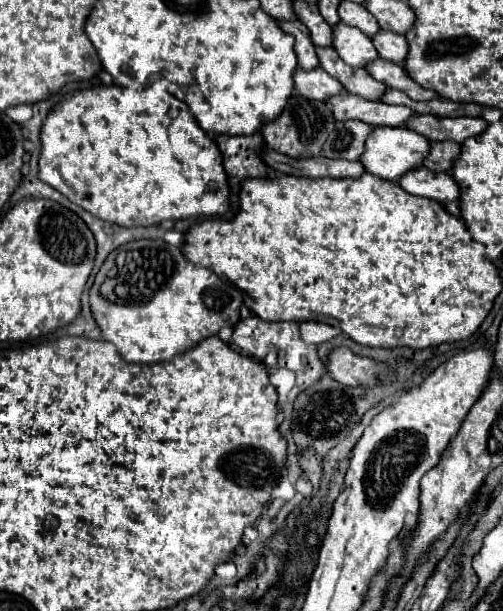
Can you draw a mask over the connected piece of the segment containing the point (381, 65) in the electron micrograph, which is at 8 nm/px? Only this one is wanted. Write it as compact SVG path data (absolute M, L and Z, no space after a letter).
M383 58L375 60L371 66L367 66L367 72L375 78L375 80L381 80L387 88L395 88L395 90L401 90L405 94L409 94L413 100L435 100L435 98L441 98L435 90L425 90L421 88L411 76L407 76L407 70L395 62L387 62Z

